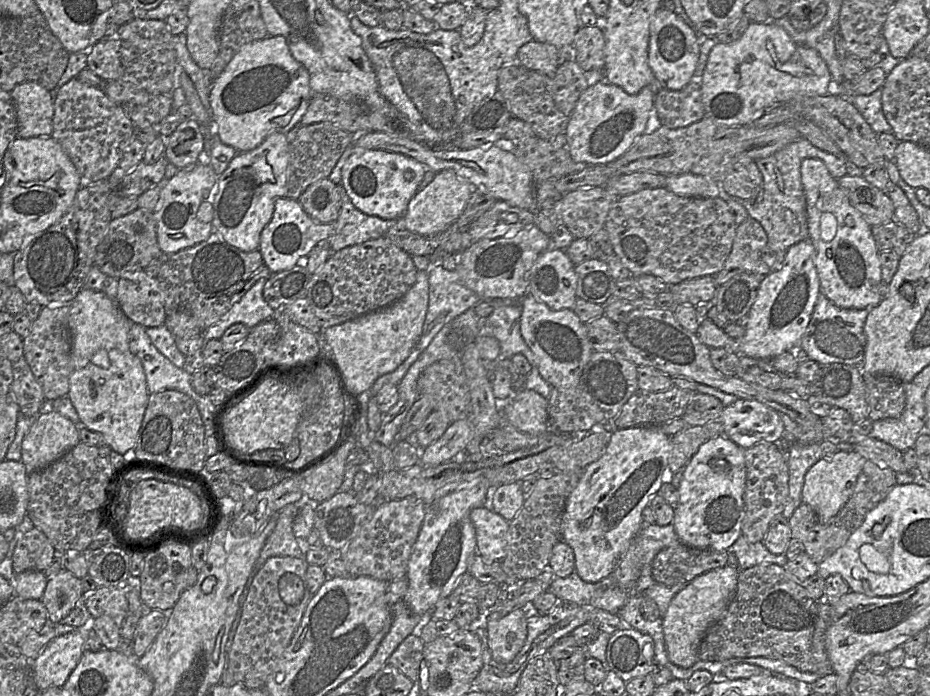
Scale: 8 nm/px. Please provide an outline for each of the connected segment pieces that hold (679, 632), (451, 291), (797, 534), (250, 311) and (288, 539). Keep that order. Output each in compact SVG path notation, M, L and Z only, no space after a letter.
M725 565L696 577L671 600L663 620L663 633L669 660L689 668L699 660L699 647L707 630L725 613L735 596L738 583L738 567Z
M432 264L432 268L428 272L429 278L429 302L428 310L426 313L425 321L423 324L422 334L411 351L410 355L402 362L394 371L384 374L376 379L373 386L370 389L371 396L375 396L381 387L385 384L398 385L404 378L408 369L418 359L421 353L429 346L436 334L453 319L470 309L475 307L481 301L474 291L467 288L461 280L461 277L457 270L449 271L445 269L441 264Z
M866 460L850 499L828 522L821 522L816 512L805 503L796 508L789 519L792 538L800 540L805 547L805 553L819 564L847 543L851 534L861 526L867 513L881 502L895 485L894 470Z
M259 279L218 322L203 331L205 342L220 339L235 323L243 323L252 329L262 321L273 317L276 310L271 308L263 297L263 288L267 279Z
M288 504L279 511L276 526L261 549L250 573L246 588L249 588L254 576L270 557L291 556L305 559L293 532L293 522L298 511L299 504Z

